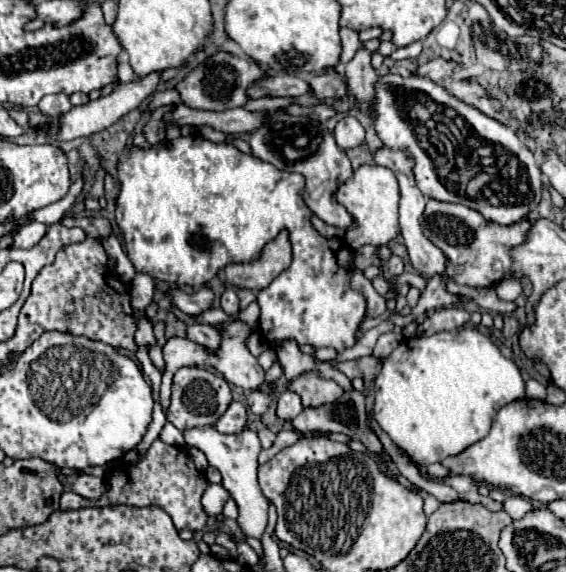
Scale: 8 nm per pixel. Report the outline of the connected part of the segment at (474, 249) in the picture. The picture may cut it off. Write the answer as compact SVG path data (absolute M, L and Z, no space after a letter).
M428 200L424 216L422 216L422 228L424 228L426 238L434 246L438 246L446 256L446 278L450 278L462 286L490 288L490 286L510 278L512 248L516 248L528 240L532 222L530 222L530 218L524 218L518 224L500 226L496 222L486 220L482 214L478 214L476 210L472 210L468 206Z

